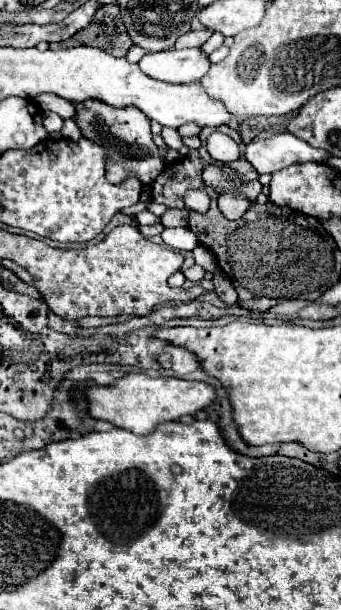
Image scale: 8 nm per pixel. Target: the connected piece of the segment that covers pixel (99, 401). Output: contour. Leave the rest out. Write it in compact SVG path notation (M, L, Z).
M128 373L112 385L92 385L84 391L88 401L88 415L112 423L114 427L148 435L158 423L178 421L182 415L194 415L216 399L214 387L198 381L184 381L176 377L150 377L146 373Z

